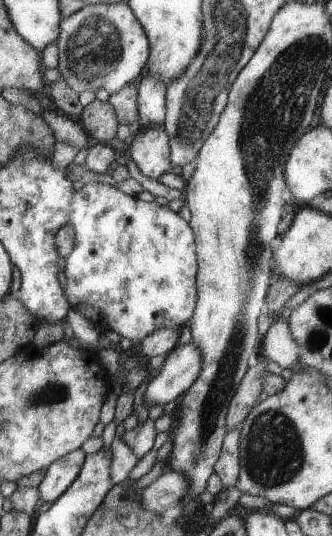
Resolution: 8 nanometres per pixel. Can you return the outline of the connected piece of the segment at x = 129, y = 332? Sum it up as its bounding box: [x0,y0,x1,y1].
[64,182,198,347]

